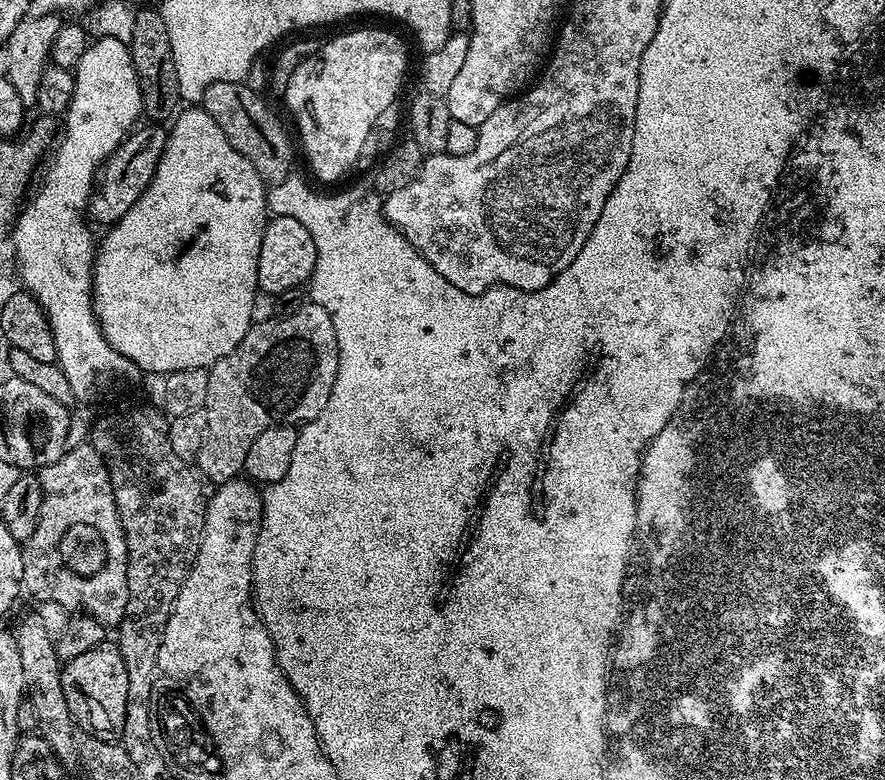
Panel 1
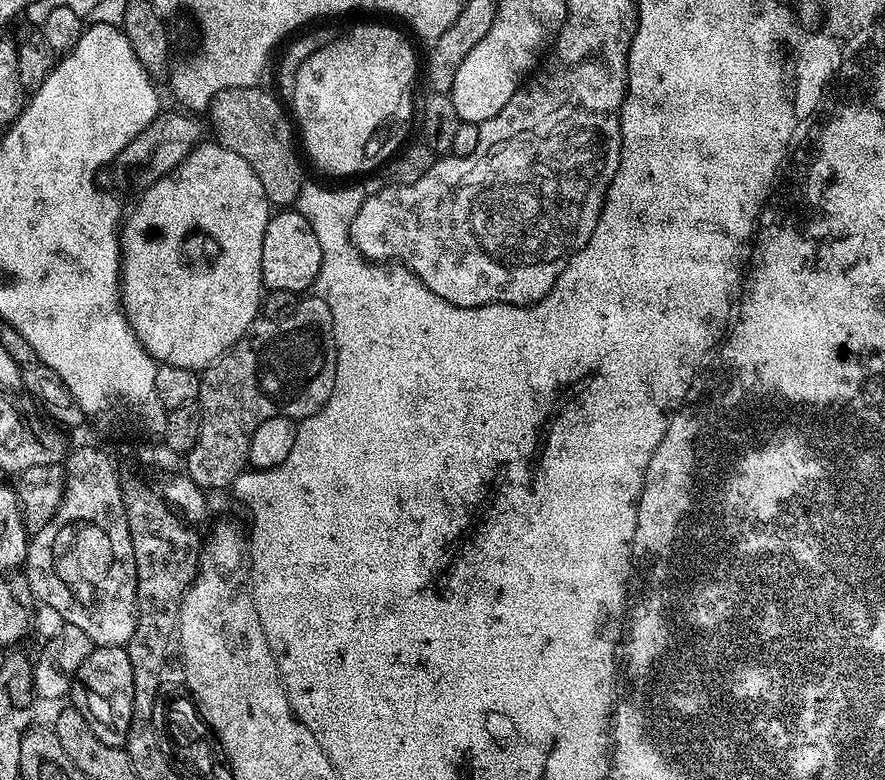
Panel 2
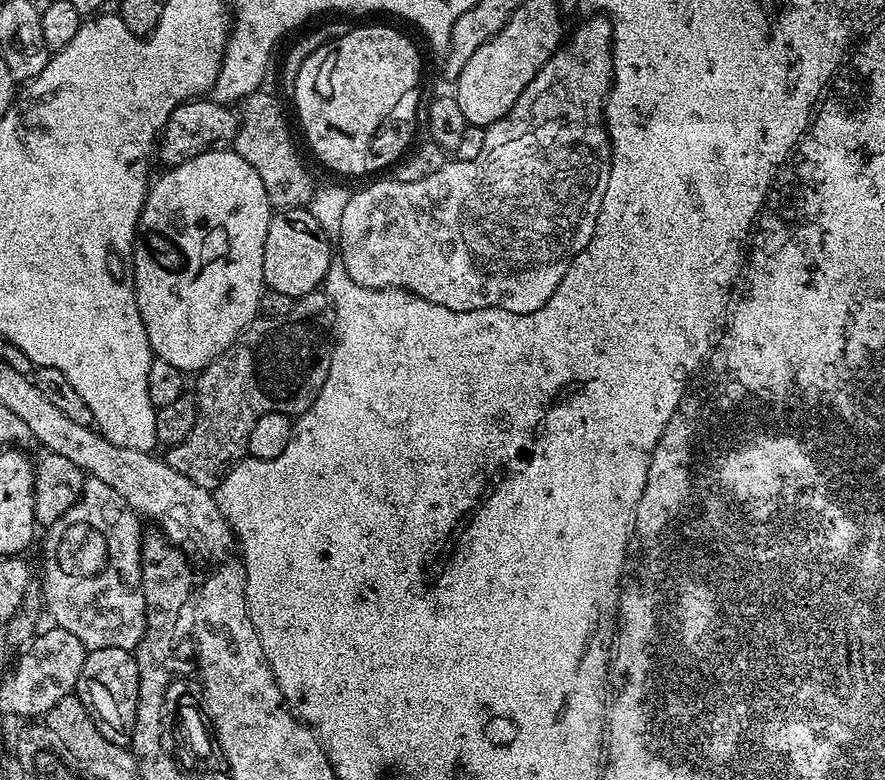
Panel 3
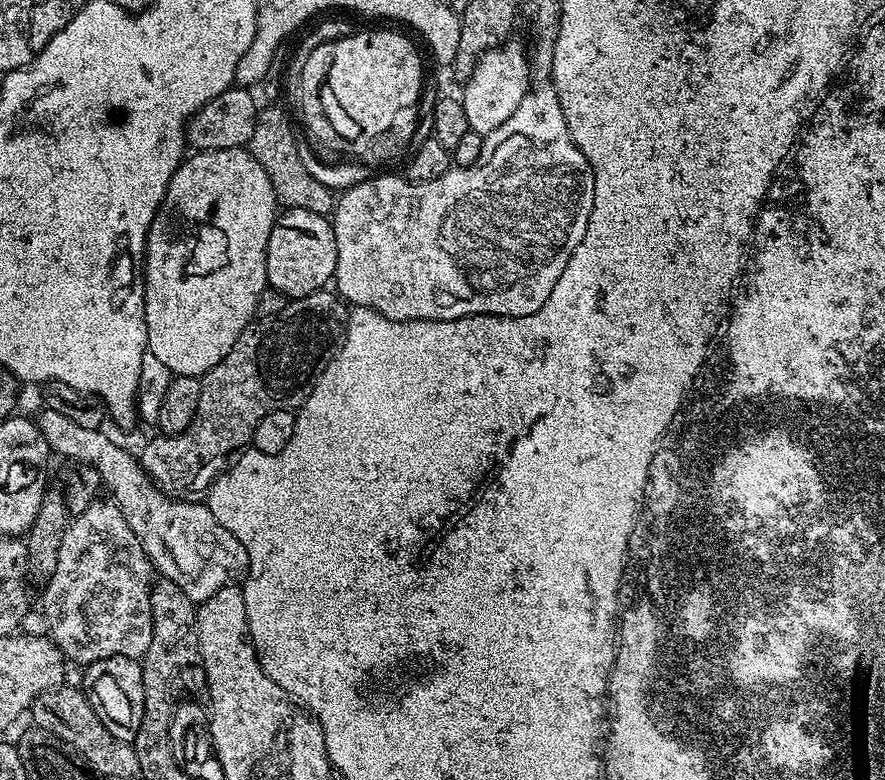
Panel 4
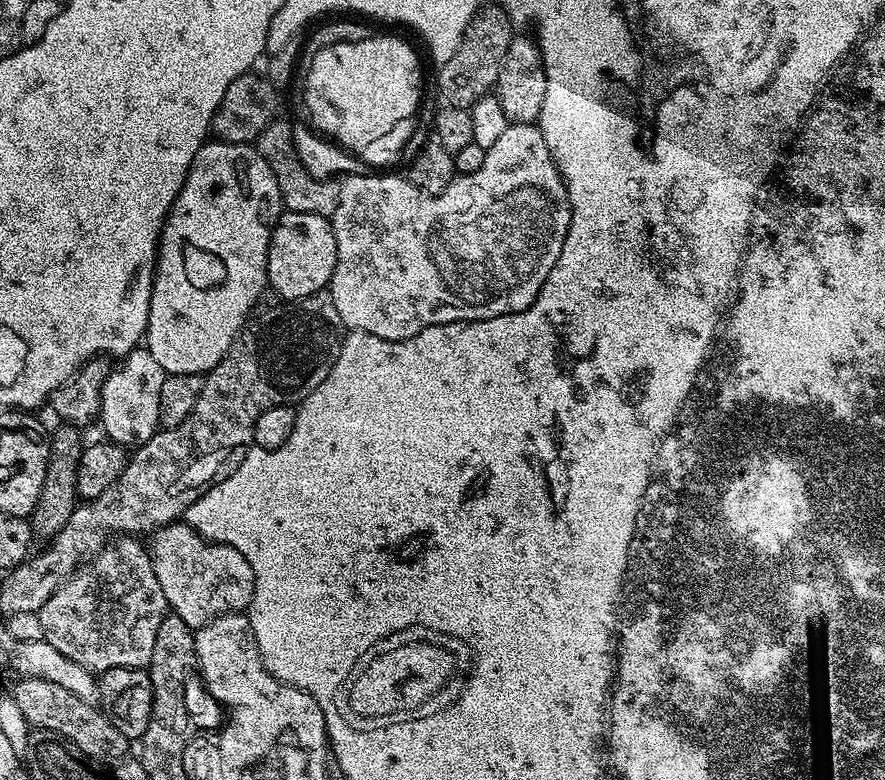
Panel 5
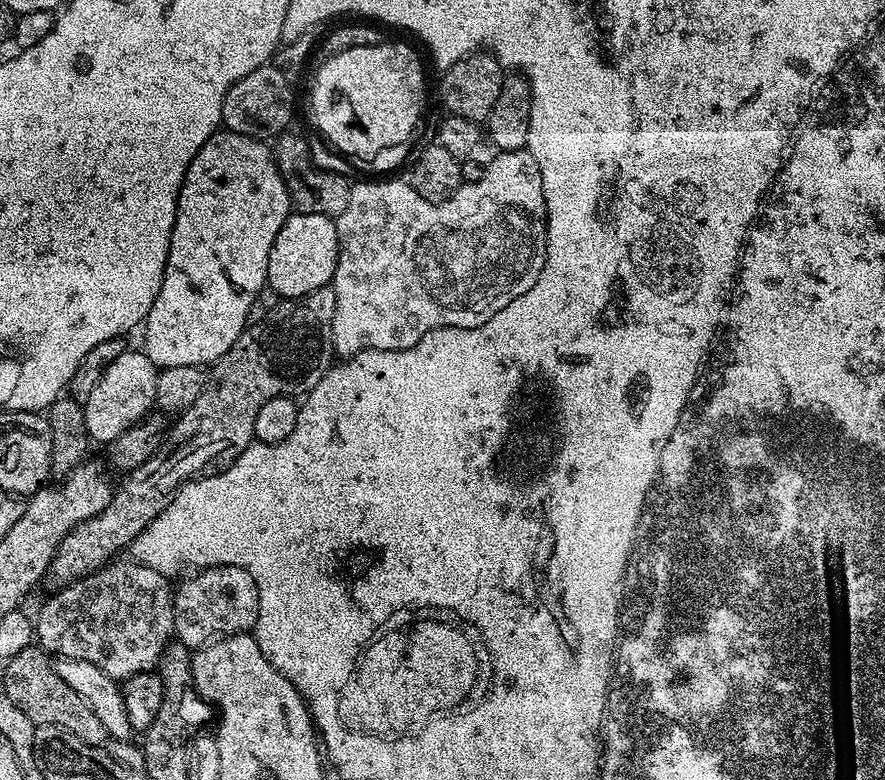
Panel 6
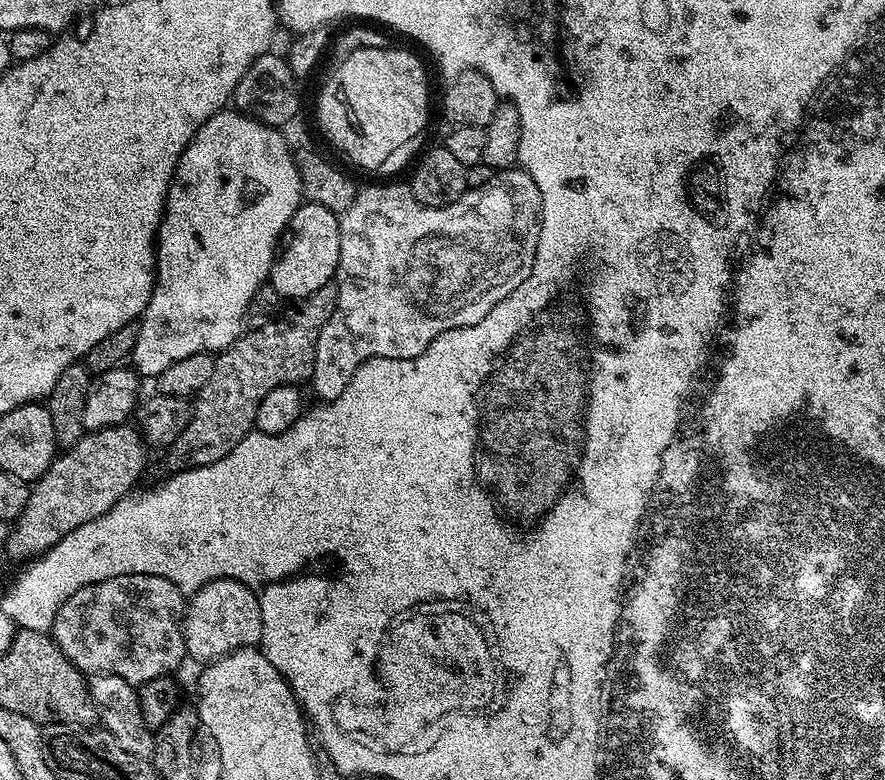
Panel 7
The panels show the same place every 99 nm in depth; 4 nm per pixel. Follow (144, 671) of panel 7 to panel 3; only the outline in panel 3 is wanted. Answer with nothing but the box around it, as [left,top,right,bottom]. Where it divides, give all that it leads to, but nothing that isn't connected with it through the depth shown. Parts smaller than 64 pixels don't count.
[42,476,146,652]

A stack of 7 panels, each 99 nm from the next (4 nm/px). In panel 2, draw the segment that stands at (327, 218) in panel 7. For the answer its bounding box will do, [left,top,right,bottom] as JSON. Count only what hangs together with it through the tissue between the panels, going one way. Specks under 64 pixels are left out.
[262,210,322,294]

